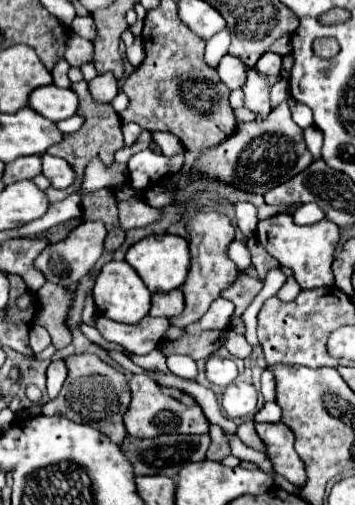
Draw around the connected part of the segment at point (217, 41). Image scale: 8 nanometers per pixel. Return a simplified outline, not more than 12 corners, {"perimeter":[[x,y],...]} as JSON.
{"perimeter":[[224,28],[216,34],[204,52],[204,62],[218,70],[228,54],[230,34]]}

